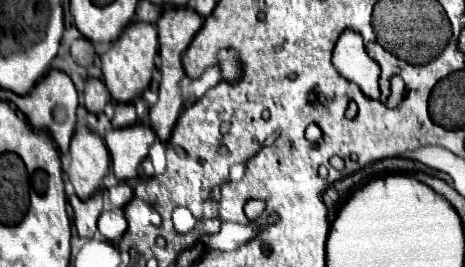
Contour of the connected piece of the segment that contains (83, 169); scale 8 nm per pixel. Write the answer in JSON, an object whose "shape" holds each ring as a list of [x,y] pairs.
{"shape":[[[88,126],[76,128],[70,142],[68,166],[68,180],[72,182],[76,194],[82,200],[90,198],[102,186],[102,178],[108,174],[108,168],[110,154],[102,136],[92,132]]]}

